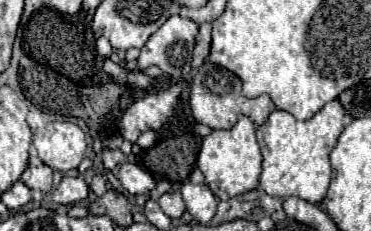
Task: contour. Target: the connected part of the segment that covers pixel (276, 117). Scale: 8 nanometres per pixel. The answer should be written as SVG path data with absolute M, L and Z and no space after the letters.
M338 99L326 103L322 111L318 111L308 121L298 121L286 111L272 111L268 121L258 127L256 135L262 147L264 163L260 175L260 187L278 199L298 197L308 203L320 205L326 197L328 183L330 183L330 151L338 141L340 131L352 121L350 113L342 107Z

